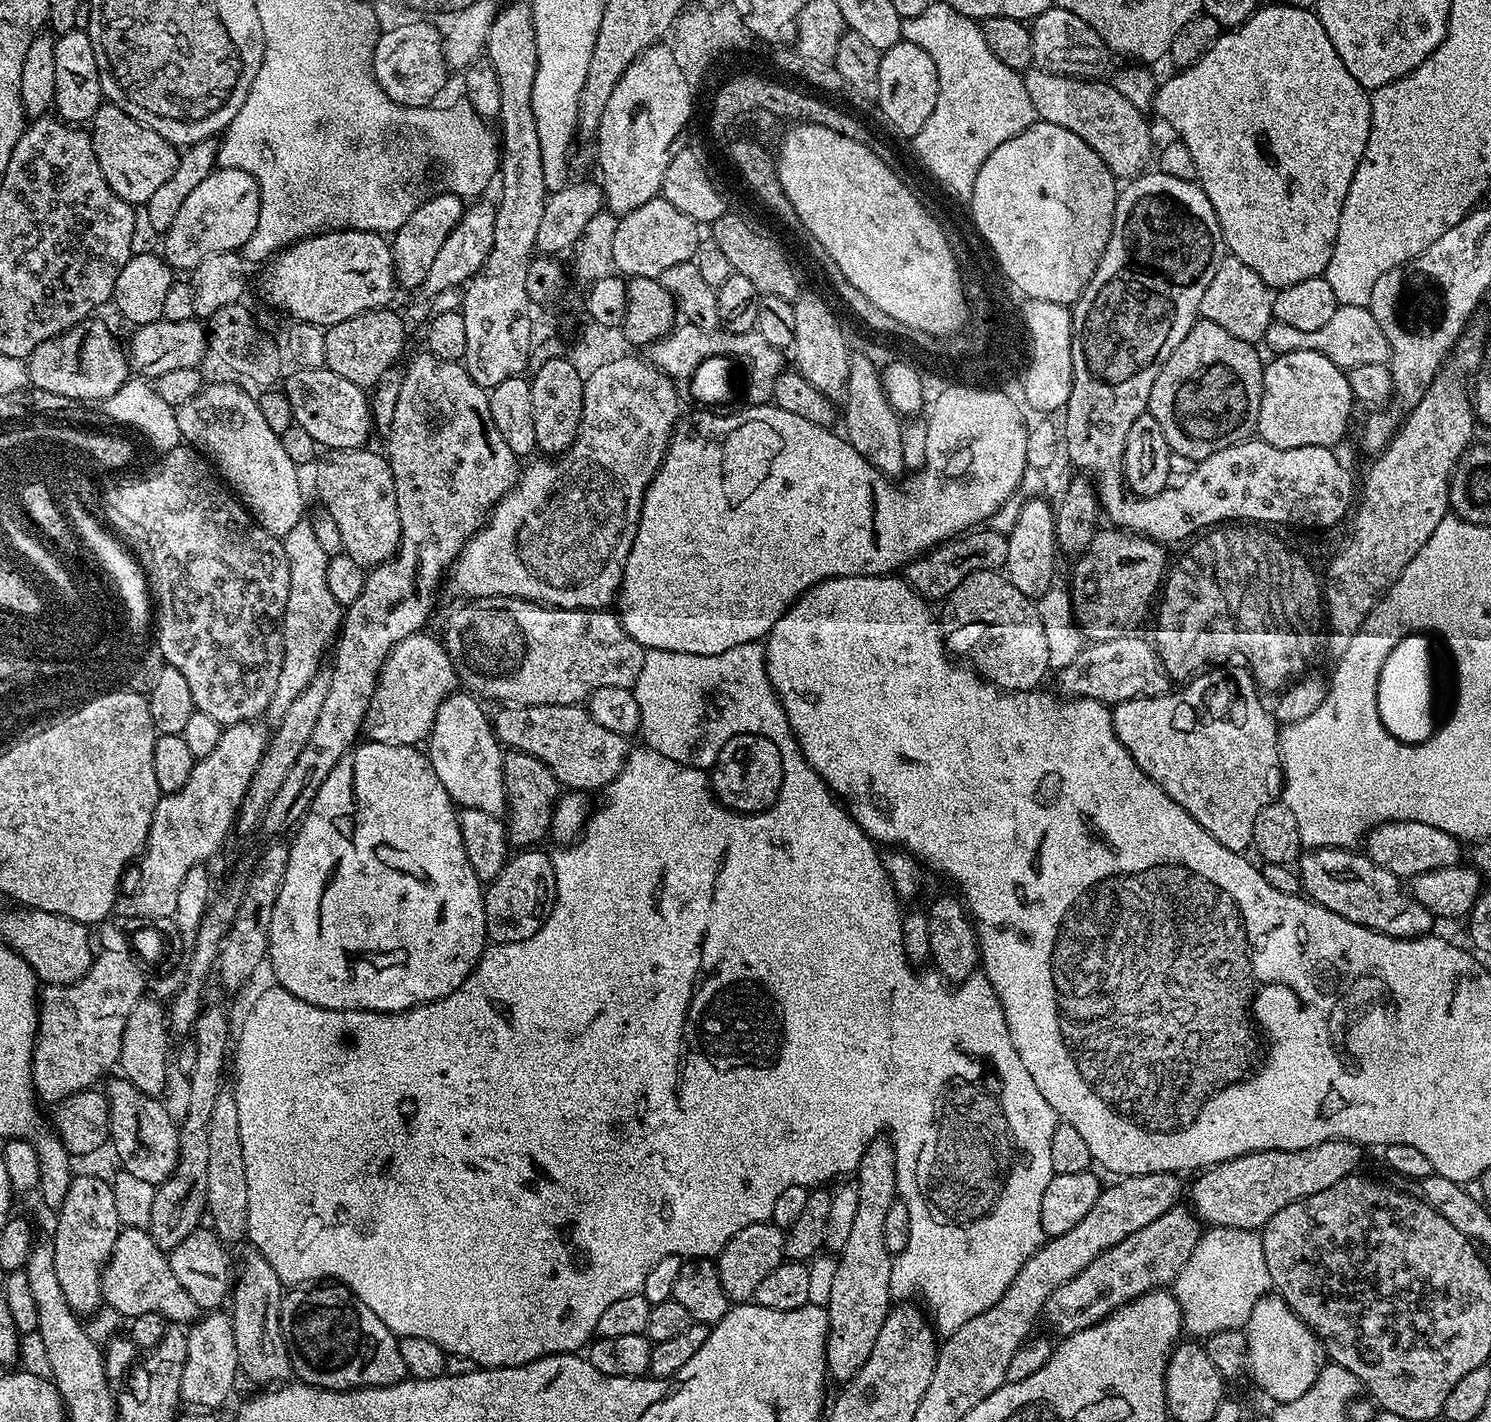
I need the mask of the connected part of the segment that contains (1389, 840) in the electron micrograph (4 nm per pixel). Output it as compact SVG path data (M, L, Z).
M1391 820L1389 824L1380 824L1367 833L1368 848L1366 855L1375 864L1380 864L1390 874L1401 878L1411 878L1429 872L1454 867L1461 863L1461 841L1446 830L1438 830L1434 826L1426 826L1426 822L1413 820Z

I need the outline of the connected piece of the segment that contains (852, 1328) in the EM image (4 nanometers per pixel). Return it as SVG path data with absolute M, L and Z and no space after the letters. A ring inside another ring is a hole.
M877 1138L866 1146L860 1164L854 1173L854 1182L858 1186L858 1211L854 1217L854 1227L850 1230L846 1246L840 1253L836 1269L832 1272L832 1281L828 1284L828 1375L834 1381L847 1382L862 1370L874 1342L878 1339L878 1330L886 1322L893 1303L890 1294L890 1274L892 1273L893 1253L886 1250L886 1237L882 1222L890 1206L898 1199L896 1186L896 1152L891 1139Z

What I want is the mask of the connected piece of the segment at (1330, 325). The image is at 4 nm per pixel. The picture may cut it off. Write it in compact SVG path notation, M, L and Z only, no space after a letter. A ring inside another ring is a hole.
M1339 305L1334 318L1330 318L1330 322L1326 322L1318 330L1297 330L1294 326L1286 326L1286 322L1273 320L1270 327L1264 331L1262 344L1263 347L1268 347L1272 354L1298 350L1317 352L1330 358L1330 362L1345 370L1367 364L1388 364L1390 360L1388 343L1382 334L1382 326L1378 326L1372 309L1362 306Z

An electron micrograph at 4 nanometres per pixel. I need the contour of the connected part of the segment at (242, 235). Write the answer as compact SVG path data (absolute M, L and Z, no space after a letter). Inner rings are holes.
M217 167L190 194L178 210L174 222L163 233L162 255L173 269L191 269L194 262L205 260L210 252L234 252L254 234L260 213L260 187L250 174L237 168Z

